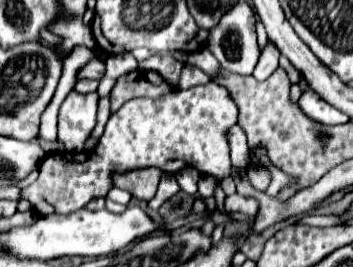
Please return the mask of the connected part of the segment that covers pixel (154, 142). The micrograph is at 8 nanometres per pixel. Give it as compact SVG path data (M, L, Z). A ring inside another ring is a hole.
M213 83L197 85L191 89L177 89L171 93L165 93L159 99L131 99L127 101L117 113L113 113L107 121L105 133L99 139L99 145L91 151L81 153L49 153L41 165L39 165L39 177L35 183L31 183L27 189L21 189L21 199L27 199L37 215L49 215L53 211L67 213L69 209L81 209L91 199L105 197L109 189L113 187L113 175L117 173L129 173L137 169L157 167L163 173L179 173L185 167L193 167L195 171L213 177L215 181L223 181L231 175L231 159L229 159L229 145L225 141L225 129L229 125L237 123L237 107L233 105L233 99L225 89Z

